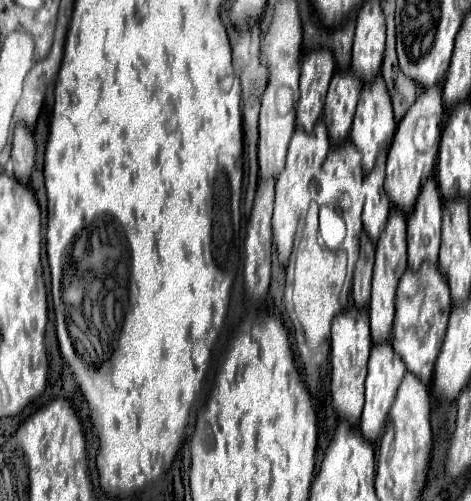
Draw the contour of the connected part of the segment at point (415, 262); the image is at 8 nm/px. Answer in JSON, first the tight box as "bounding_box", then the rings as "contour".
{"bounding_box":[407,176,441,268],"contour":[[[429,176],[421,186],[417,202],[407,218],[407,254],[409,268],[419,268],[421,262],[437,264],[441,230],[441,194],[435,178]]]}

